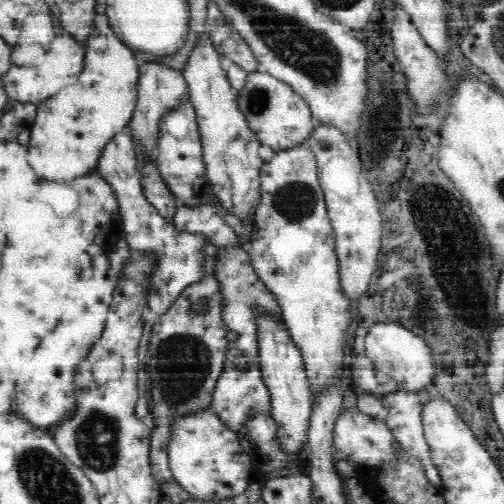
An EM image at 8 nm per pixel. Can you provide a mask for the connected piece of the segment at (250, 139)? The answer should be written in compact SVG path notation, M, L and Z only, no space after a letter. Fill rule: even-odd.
M208 30L200 34L183 68L189 98L195 104L198 125L203 142L204 160L211 193L217 195L221 204L243 221L254 211L259 202L259 176L264 156L260 156L260 142L256 132L250 129L246 117L238 106L232 85L226 72L220 67L221 52L214 45Z

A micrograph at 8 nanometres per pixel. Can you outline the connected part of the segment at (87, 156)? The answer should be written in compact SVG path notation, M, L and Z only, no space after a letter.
M98 14L87 42L88 54L86 54L85 67L79 76L79 81L60 91L56 96L39 103L34 126L30 129L31 140L27 146L28 160L36 170L36 174L51 183L73 185L83 176L96 173L104 149L112 142L114 136L129 127L137 105L139 65L134 57L135 50L118 38L106 14Z

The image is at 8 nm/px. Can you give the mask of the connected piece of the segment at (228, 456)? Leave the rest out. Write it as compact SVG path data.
M212 411L184 417L177 422L169 458L174 479L198 501L238 498L248 492L256 478L255 463L244 453L239 436L224 427Z

